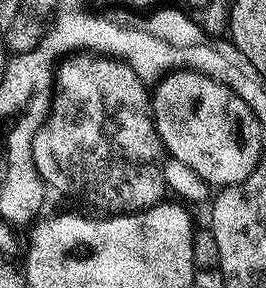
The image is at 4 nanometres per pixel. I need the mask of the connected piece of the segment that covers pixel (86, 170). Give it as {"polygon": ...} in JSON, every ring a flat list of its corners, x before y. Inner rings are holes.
{"polygon":[[77,54,72,58,66,59,56,69,55,91,52,93,52,104,49,106,45,119,37,127,37,133,33,135,33,161,35,162,35,170,41,176,41,181,44,182,46,189,53,191,54,188,55,191,62,192,65,196,82,196,91,207,102,208,102,213,105,214,141,212,145,208,150,208,151,205,158,203,164,197,161,195,166,195,165,179,161,176,163,149,161,140,157,136,157,127,153,125,151,102,147,88,145,92,145,87,147,87,146,81,138,77,135,70,124,64,122,60,110,59,108,56]]}

